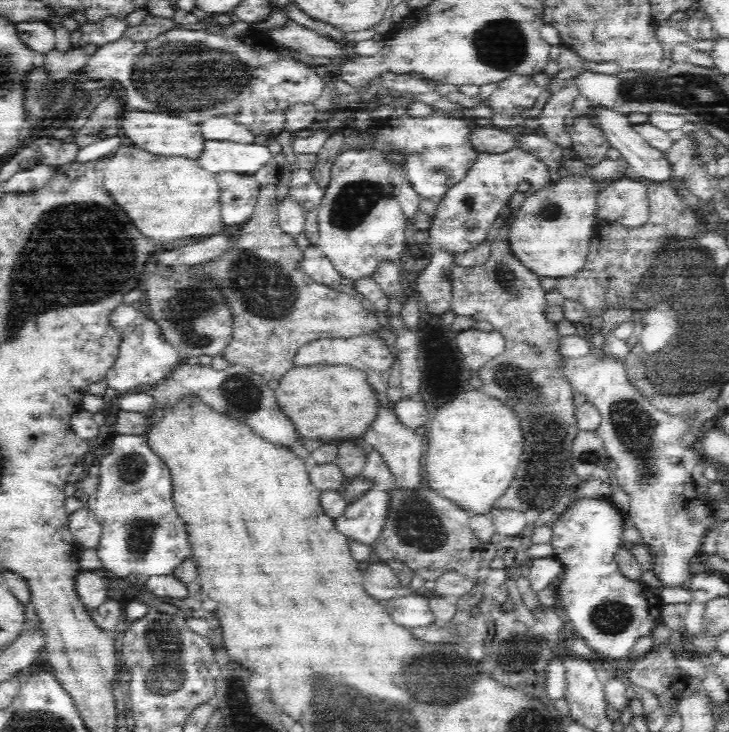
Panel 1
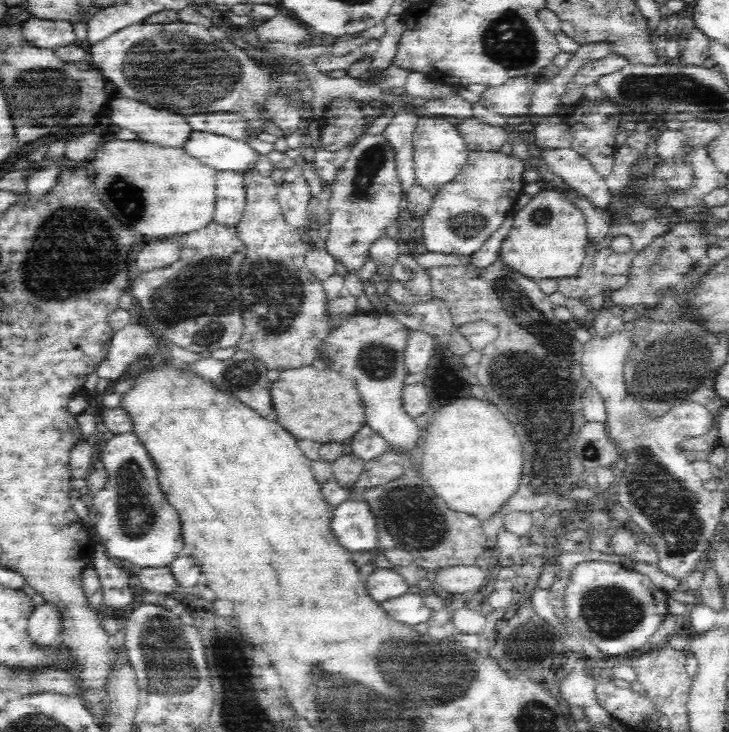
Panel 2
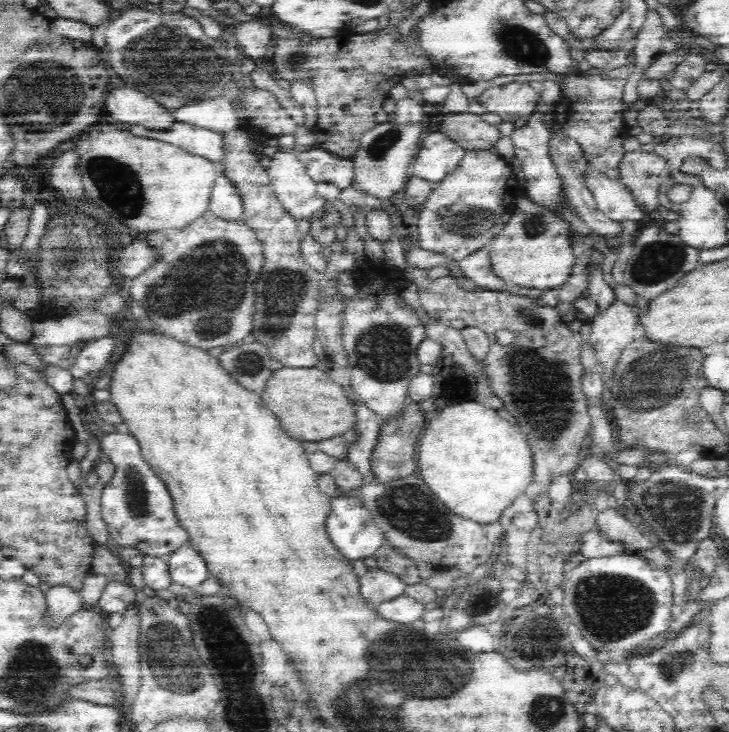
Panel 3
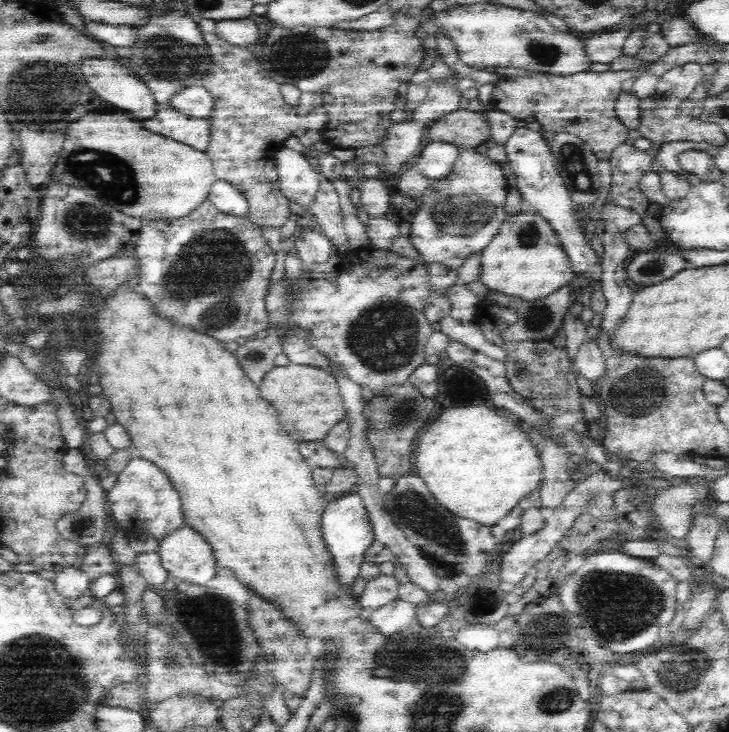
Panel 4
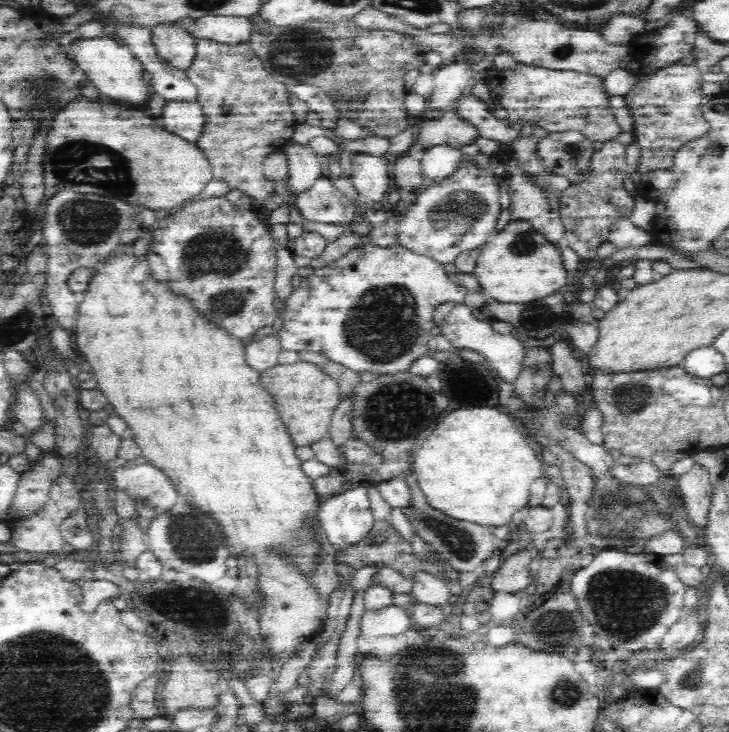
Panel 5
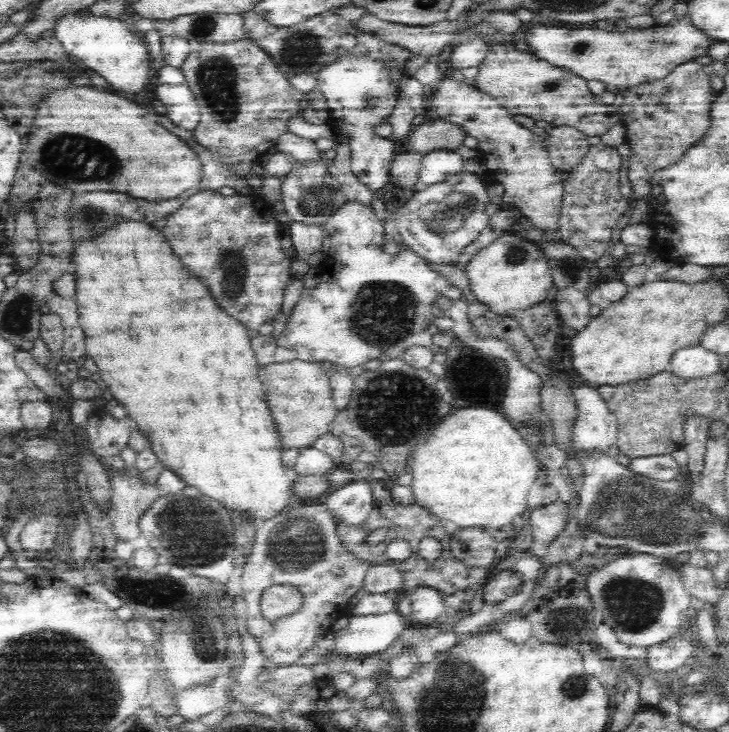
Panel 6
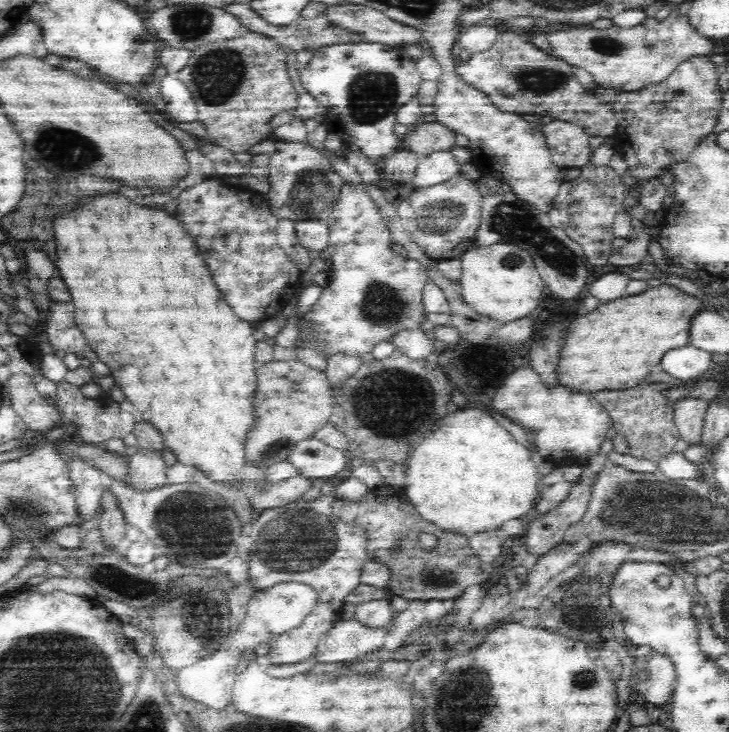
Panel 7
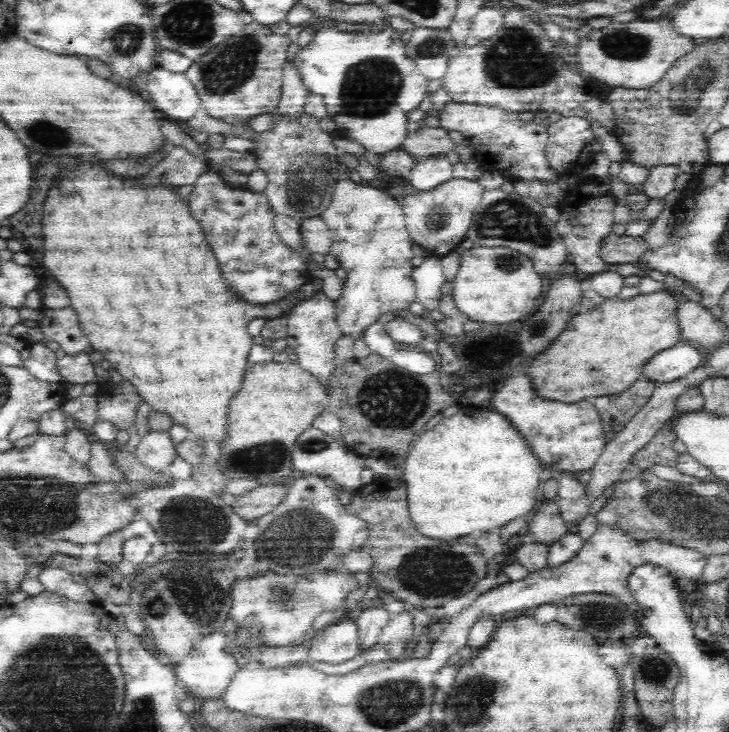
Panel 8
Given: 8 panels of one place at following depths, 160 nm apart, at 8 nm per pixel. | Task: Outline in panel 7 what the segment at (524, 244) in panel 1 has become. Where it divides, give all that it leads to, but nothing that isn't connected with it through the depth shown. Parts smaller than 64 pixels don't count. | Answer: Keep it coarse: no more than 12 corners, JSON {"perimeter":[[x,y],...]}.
{"perimeter":[[472,244],[460,294],[498,322],[532,317],[545,284],[529,252]]}

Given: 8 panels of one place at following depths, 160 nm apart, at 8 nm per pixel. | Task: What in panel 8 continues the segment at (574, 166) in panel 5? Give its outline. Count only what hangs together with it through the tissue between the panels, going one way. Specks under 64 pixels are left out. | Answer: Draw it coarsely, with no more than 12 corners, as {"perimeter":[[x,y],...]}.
{"perimeter":[[562,116],[547,126],[545,155],[554,172],[578,162],[594,142],[591,122]]}

